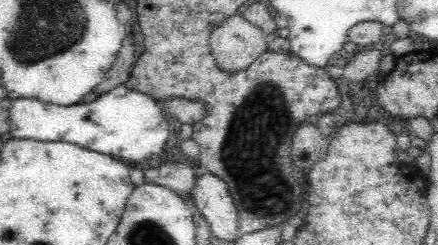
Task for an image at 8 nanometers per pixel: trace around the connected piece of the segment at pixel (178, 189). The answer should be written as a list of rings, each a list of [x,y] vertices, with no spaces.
[[[167,164],[160,168],[150,168],[144,172],[146,183],[172,189],[178,196],[191,196],[197,177],[194,170],[184,164]]]

